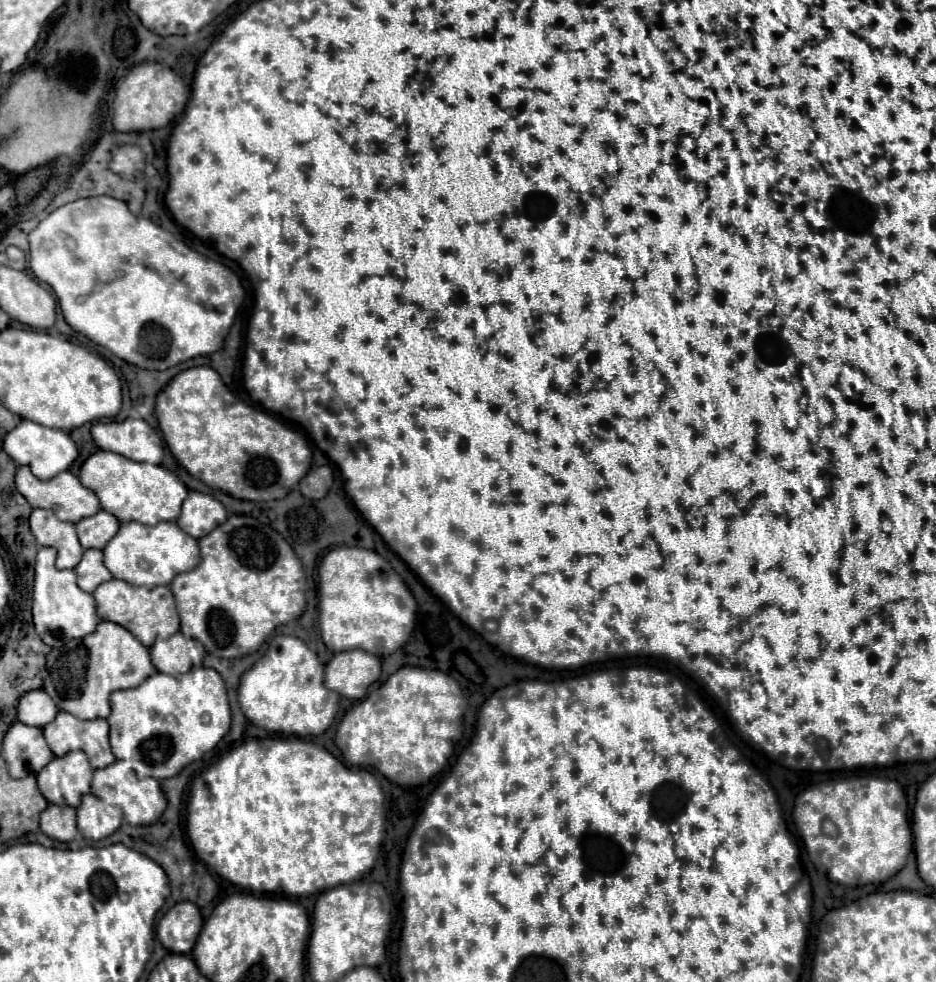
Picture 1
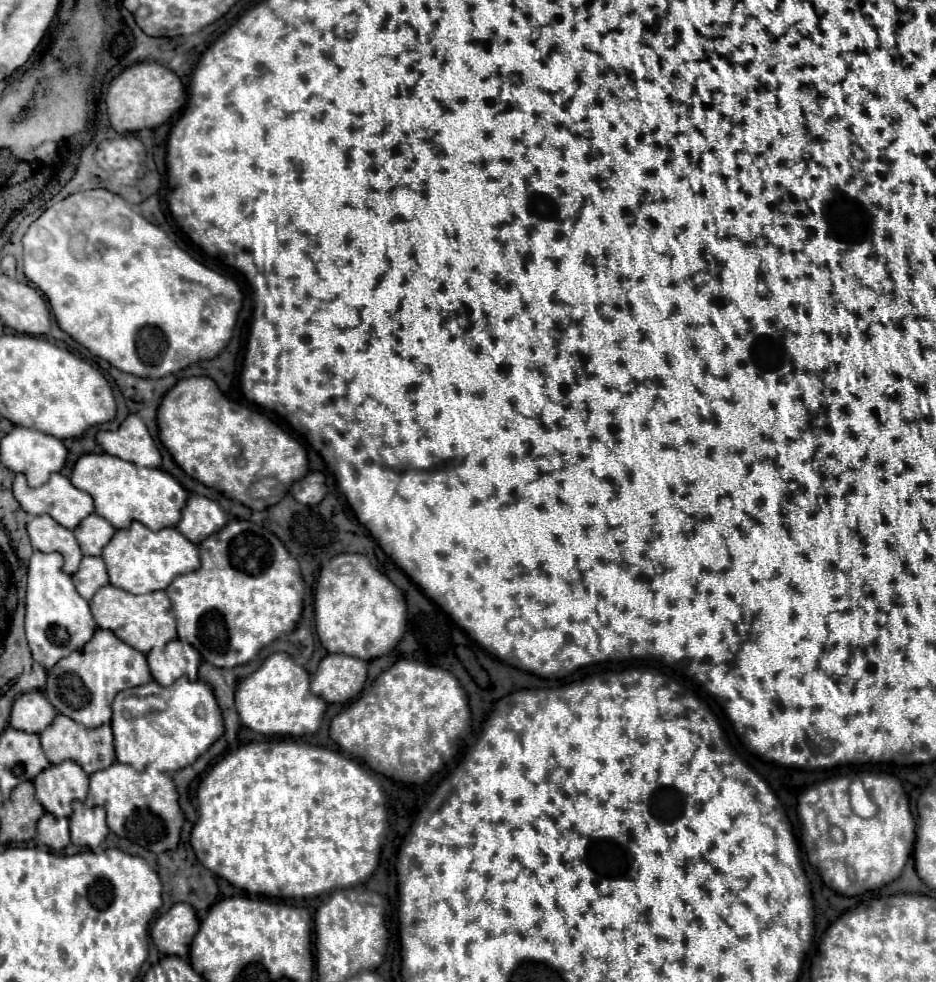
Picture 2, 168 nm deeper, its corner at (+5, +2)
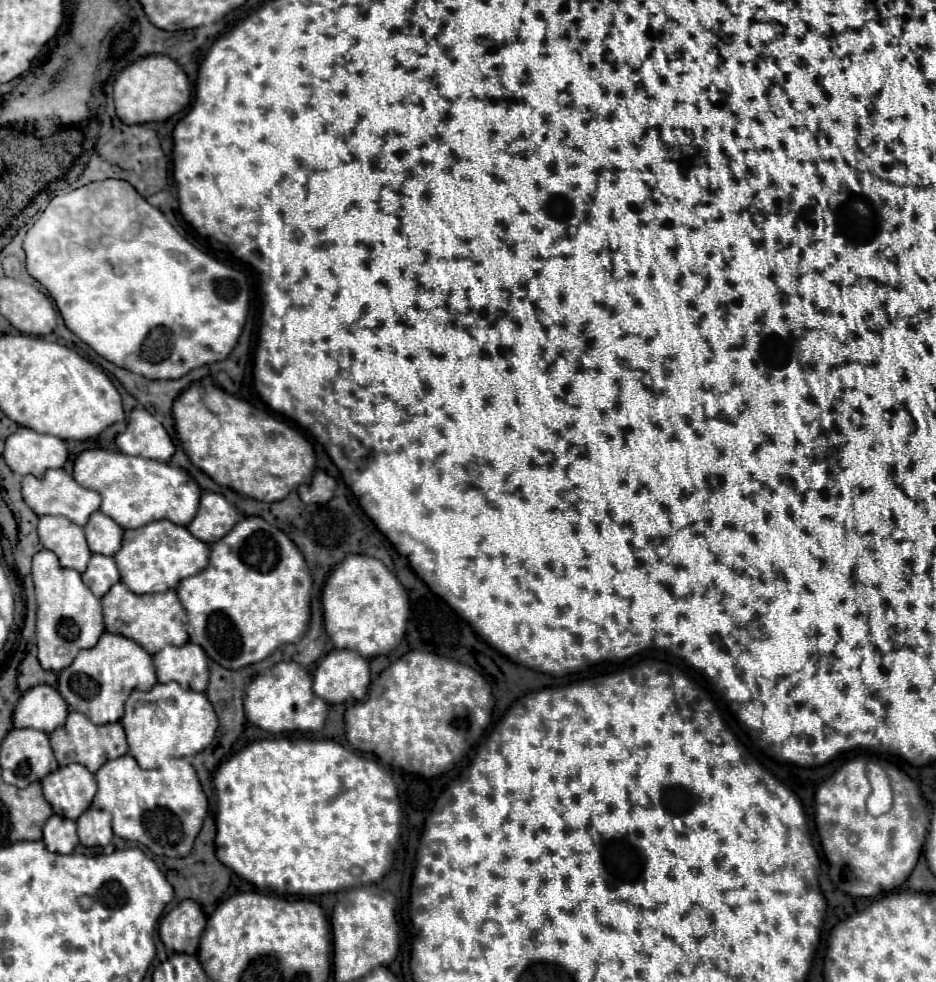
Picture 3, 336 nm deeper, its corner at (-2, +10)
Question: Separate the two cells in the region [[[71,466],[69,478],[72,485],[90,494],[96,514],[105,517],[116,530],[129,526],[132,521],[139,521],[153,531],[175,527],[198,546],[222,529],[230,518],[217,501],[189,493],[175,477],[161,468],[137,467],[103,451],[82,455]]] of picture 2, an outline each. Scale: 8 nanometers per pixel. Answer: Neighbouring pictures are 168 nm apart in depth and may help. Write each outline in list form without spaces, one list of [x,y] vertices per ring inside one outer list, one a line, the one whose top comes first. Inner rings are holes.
[[[103,451],[82,455],[71,466],[72,485],[90,494],[96,514],[105,517],[116,530],[132,521],[139,521],[153,531],[179,523],[189,491],[161,468],[137,467]]]
[[[189,493],[175,529],[198,546],[205,538],[222,529],[229,518],[217,501],[204,495]]]

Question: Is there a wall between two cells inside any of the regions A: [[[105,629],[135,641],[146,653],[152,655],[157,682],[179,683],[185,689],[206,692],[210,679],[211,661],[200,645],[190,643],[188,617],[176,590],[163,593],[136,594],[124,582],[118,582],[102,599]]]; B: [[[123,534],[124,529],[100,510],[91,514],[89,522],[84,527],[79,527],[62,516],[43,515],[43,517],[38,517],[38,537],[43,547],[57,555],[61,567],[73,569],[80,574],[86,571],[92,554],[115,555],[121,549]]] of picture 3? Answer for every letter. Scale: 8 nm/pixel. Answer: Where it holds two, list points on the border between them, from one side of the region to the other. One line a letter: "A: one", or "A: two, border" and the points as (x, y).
A: two, border (189, 642), (180, 646), (165, 644), (152, 656)
B: two, border (84, 527), (84, 536), (91, 554)

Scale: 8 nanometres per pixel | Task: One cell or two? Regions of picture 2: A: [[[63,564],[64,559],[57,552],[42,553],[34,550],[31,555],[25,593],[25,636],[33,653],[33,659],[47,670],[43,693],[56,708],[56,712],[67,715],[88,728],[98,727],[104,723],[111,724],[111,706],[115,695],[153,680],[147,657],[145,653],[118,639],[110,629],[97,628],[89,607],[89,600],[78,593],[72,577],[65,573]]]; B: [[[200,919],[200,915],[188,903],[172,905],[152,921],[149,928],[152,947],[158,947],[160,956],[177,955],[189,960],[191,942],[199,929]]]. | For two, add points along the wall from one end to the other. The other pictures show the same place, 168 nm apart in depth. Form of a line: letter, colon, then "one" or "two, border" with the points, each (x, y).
A: two, border (97, 628), (80, 648), (74, 649), (67, 655), (62, 656), (47, 670)
B: one

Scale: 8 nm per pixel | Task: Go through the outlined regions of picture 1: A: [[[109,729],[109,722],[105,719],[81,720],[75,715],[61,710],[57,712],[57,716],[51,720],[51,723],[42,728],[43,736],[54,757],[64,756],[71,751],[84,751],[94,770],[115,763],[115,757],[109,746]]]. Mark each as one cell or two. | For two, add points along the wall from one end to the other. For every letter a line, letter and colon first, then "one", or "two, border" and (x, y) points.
A: one

